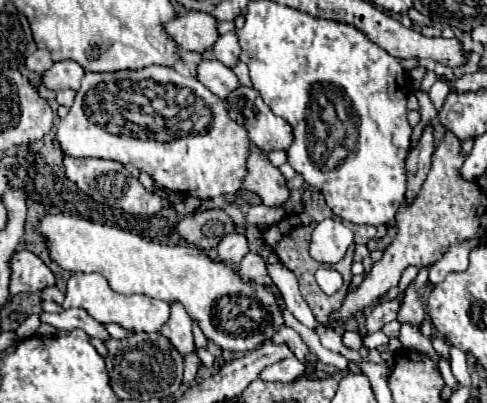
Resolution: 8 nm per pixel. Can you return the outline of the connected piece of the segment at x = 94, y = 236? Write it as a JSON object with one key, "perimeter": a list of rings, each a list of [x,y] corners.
{"perimeter":[[[47,213],[37,223],[37,233],[45,237],[51,259],[67,271],[75,273],[101,273],[109,287],[123,295],[143,293],[161,301],[179,301],[185,311],[199,321],[201,331],[207,339],[211,339],[211,319],[215,301],[221,297],[237,297],[245,295],[249,299],[261,299],[261,307],[277,319],[277,327],[283,325],[283,317],[279,307],[275,305],[277,289],[261,287],[255,283],[243,283],[231,265],[217,263],[209,259],[197,247],[187,245],[159,245],[147,239],[139,239],[135,233],[123,231],[121,227],[99,225],[89,219],[63,215],[63,213]]]}

